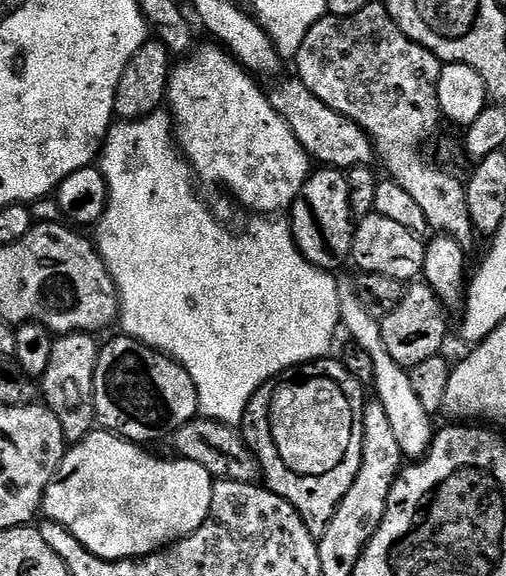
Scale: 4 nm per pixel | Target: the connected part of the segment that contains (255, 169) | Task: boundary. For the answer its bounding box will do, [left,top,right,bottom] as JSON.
[167,43,311,215]

